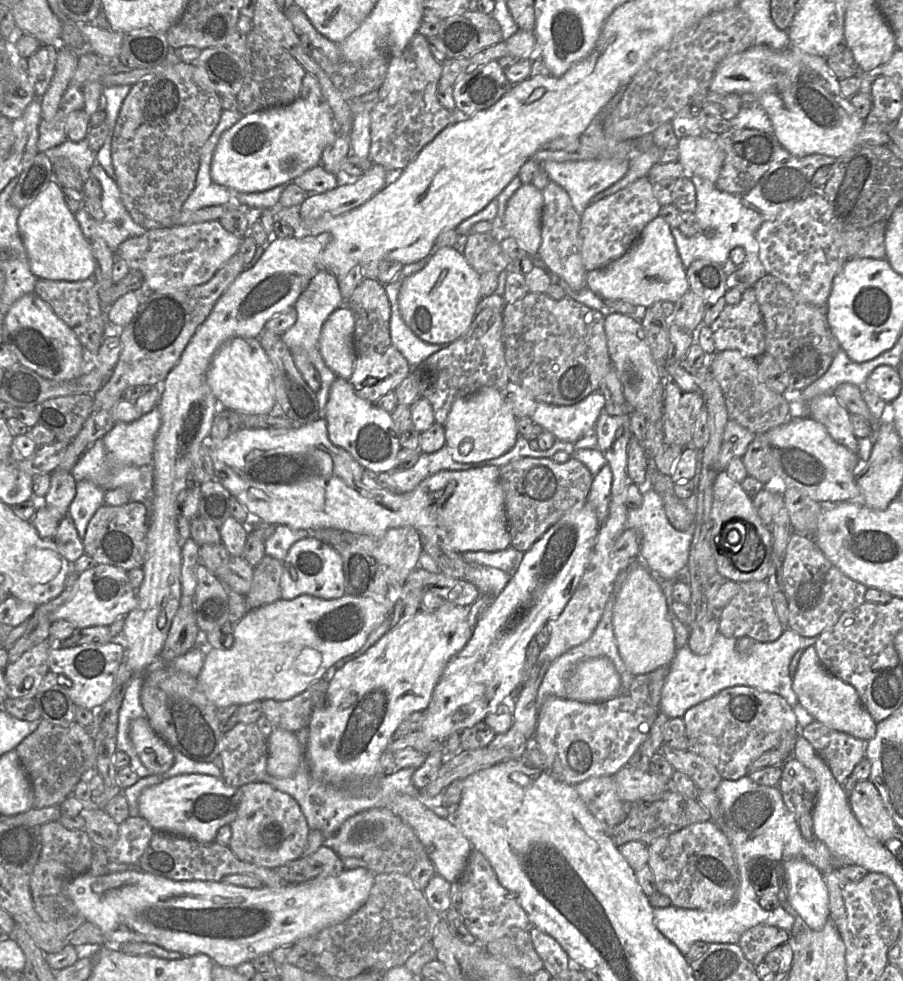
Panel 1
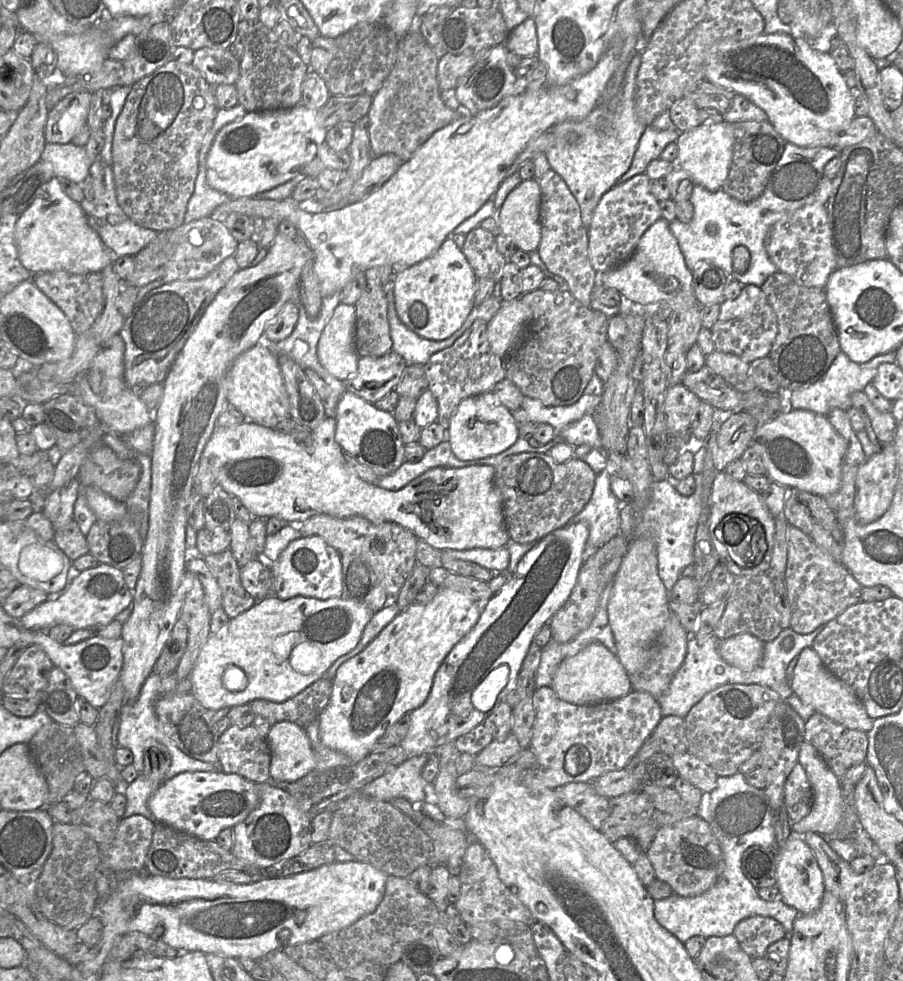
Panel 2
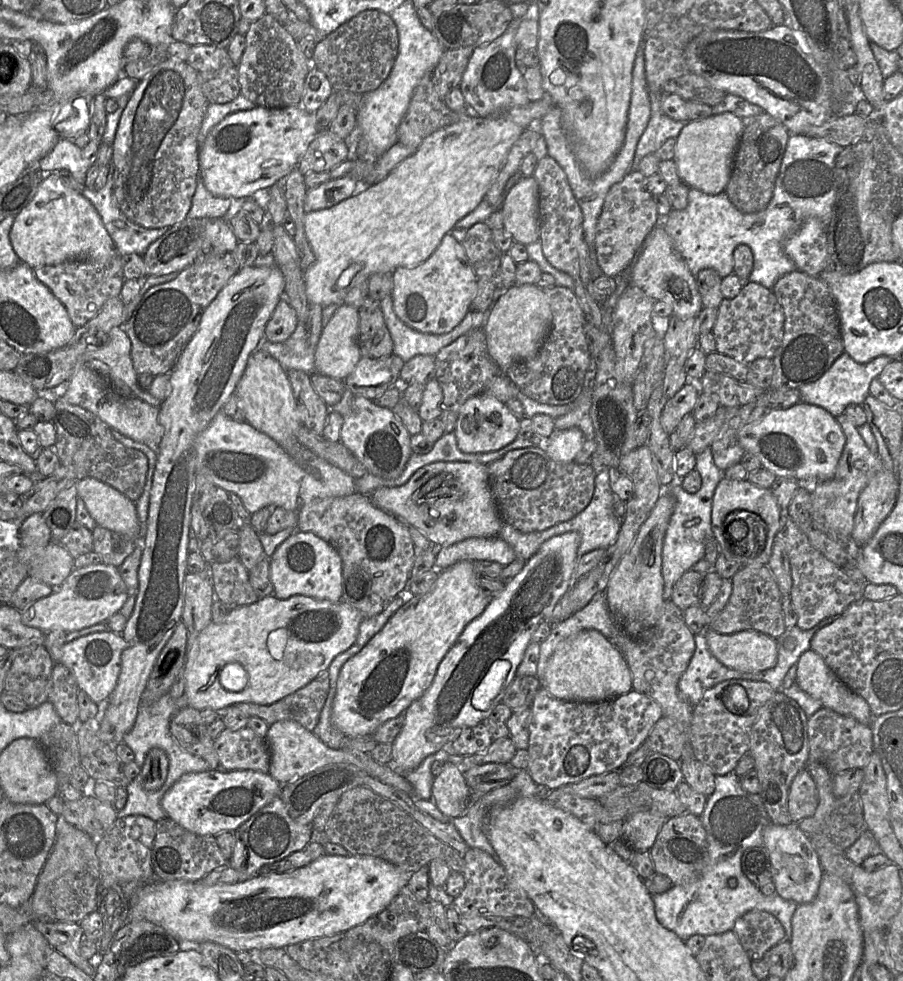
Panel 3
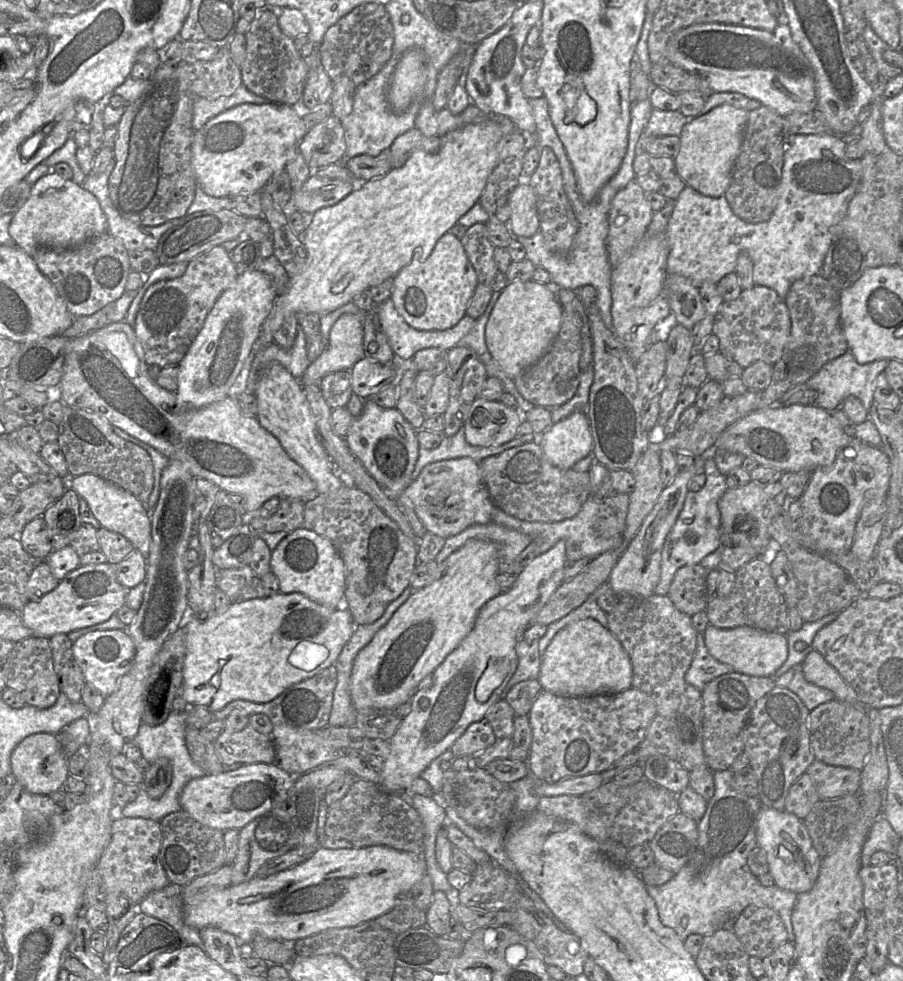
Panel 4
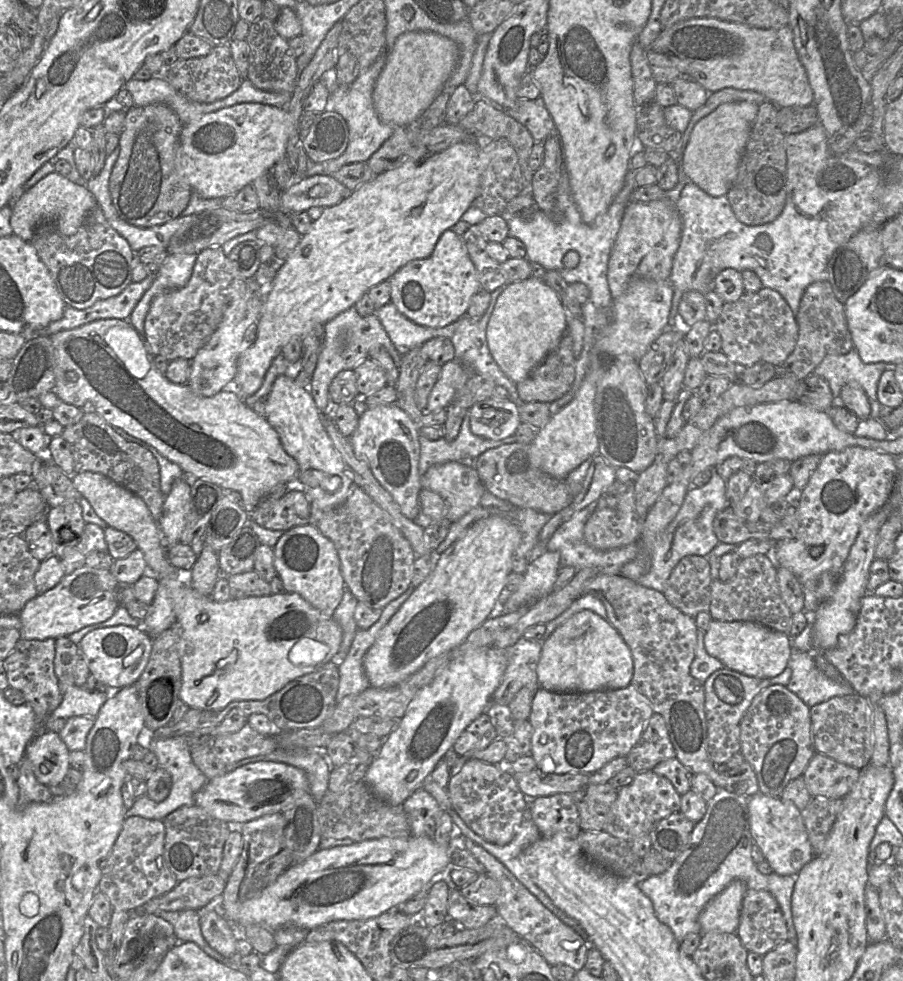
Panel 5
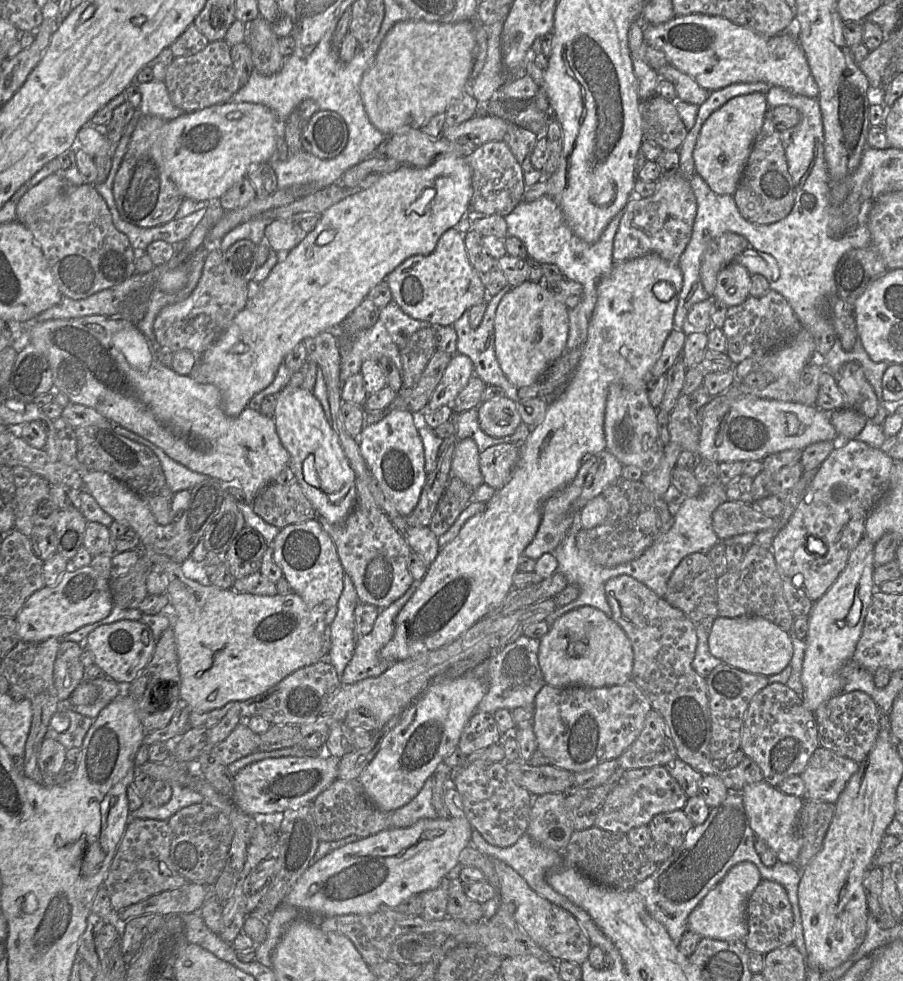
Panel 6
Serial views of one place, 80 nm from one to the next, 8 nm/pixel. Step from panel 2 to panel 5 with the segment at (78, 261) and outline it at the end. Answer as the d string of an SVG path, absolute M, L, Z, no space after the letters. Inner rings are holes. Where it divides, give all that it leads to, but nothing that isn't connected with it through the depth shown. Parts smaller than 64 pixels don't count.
M53 172L25 191L12 208L10 224L13 234L27 242L32 240L38 227L43 224L51 224L62 235L72 236L78 232L96 206L96 198L85 186Z

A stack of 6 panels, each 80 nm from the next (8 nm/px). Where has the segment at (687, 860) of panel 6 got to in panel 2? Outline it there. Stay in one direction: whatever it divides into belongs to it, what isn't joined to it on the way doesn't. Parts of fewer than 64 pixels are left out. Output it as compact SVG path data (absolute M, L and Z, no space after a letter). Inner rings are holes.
M737 772L731 776L718 776L716 787L708 794L704 808L700 808L700 816L703 816L710 824L716 837L724 860L724 870L716 882L705 893L696 897L681 897L676 894L668 898L654 900L654 916L656 921L673 934L680 942L685 942L694 936L723 937L733 934L735 926L743 919L750 916L765 916L777 920L784 928L786 937L790 940L793 924L800 913L793 907L783 903L781 899L765 901L758 895L758 890L748 881L742 871L741 859L744 851L751 846L777 849L776 834L773 826L773 816L764 789L758 789L749 785L745 780L745 774Z

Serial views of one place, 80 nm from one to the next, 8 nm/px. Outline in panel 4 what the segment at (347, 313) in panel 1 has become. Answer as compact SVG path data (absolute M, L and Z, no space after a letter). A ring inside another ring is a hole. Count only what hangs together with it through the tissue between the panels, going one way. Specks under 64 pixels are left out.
M353 314L342 315L333 325L328 344L298 379L302 386L320 385L328 374L352 367L365 357L364 329L361 319Z

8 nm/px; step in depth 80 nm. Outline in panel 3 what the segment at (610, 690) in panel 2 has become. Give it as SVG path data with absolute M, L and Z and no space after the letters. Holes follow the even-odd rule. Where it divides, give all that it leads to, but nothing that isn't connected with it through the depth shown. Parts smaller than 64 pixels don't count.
M582 630L562 641L550 657L542 686L565 701L598 702L632 690L632 675L620 650L599 631Z

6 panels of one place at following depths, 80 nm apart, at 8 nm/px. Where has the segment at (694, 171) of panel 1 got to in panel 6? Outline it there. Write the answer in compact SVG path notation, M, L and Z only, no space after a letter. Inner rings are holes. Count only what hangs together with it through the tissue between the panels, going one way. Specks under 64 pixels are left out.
M754 92L732 98L703 123L692 153L694 167L716 194L734 194L768 109L766 95Z

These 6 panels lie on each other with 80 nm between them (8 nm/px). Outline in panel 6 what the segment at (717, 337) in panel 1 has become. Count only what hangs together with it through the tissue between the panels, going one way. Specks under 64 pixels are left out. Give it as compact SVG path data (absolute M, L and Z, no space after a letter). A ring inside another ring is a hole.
M770 290L761 297L749 296L739 305L727 308L721 330L726 336L726 353L735 365L753 357L769 354L789 343L802 329L795 312L787 299Z

